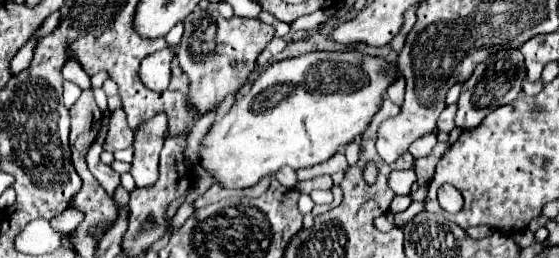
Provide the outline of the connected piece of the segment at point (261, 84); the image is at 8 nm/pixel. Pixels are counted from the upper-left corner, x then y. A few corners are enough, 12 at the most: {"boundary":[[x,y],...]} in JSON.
{"boundary":[[308,52],[210,128],[226,188],[332,158],[370,126],[394,62]]}

